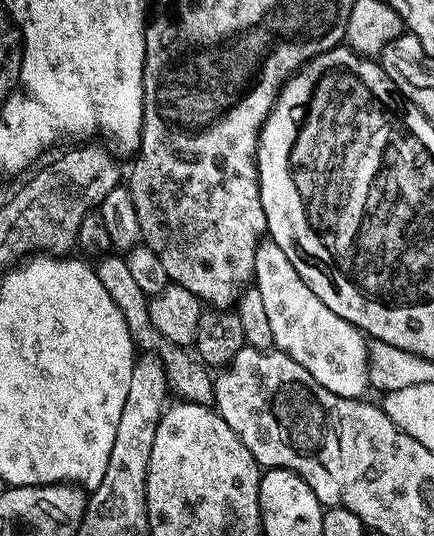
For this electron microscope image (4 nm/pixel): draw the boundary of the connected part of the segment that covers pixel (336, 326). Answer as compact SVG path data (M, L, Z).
M271 239L261 240L257 244L254 285L262 293L263 306L266 307L267 318L270 319L275 348L290 355L294 363L302 363L302 367L306 367L306 371L310 371L310 375L314 375L314 379L322 383L322 387L326 387L326 391L334 391L334 395L360 399L367 394L364 392L369 392L369 338L361 333L358 327L346 323L342 315L334 315L334 311L330 311L330 307L326 307L326 303L322 303L322 299L318 299L318 295L314 295L314 291L310 291L306 283L302 283L302 275L294 271L294 263L286 259L282 247L278 247Z

